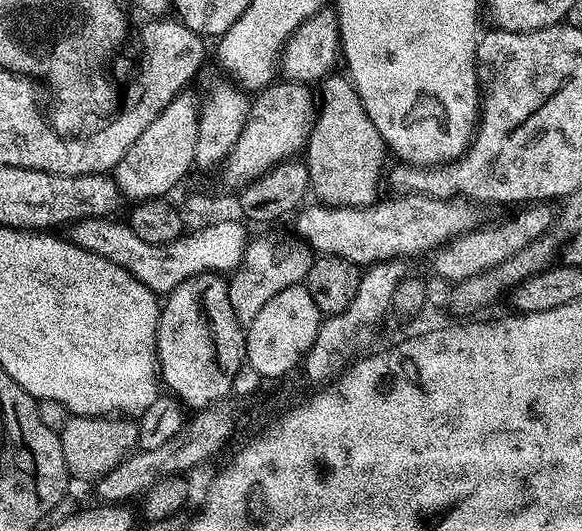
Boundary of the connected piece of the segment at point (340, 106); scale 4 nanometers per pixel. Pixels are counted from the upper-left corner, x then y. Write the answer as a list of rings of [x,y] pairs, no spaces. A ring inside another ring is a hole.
[[[331,74],[321,81],[320,87],[322,87],[322,100],[320,96],[320,103],[316,108],[316,115],[314,123],[310,125],[310,137],[306,139],[306,147],[304,149],[304,163],[306,168],[310,171],[310,187],[313,195],[318,195],[323,205],[331,208],[364,208],[368,204],[375,203],[379,199],[378,196],[378,183],[382,180],[382,163],[385,162],[386,156],[388,157],[388,149],[386,144],[382,140],[380,130],[376,130],[376,126],[372,126],[372,118],[368,118],[368,110],[364,110],[364,106],[360,102],[358,97],[358,91],[354,89],[353,84],[345,75],[337,76],[337,74]]]

